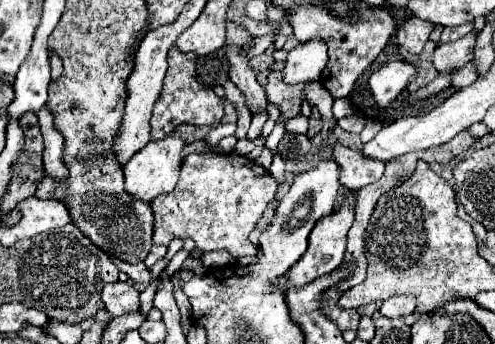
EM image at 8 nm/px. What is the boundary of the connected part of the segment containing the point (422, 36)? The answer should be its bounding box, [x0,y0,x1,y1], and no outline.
[396,16,434,54]

